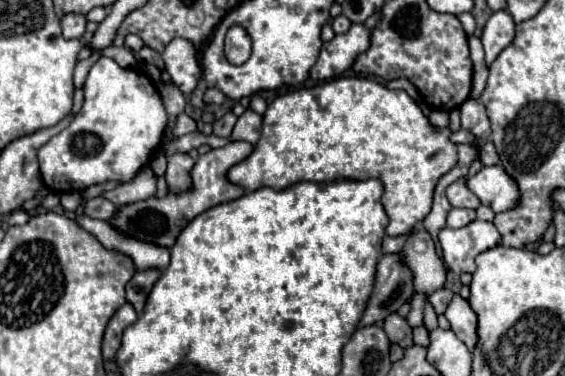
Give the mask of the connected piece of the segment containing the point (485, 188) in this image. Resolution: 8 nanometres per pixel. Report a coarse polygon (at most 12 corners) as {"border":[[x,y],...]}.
{"border":[[501,165],[483,167],[469,189],[503,213],[519,205],[519,185]]}

